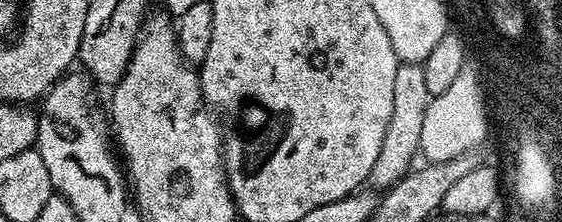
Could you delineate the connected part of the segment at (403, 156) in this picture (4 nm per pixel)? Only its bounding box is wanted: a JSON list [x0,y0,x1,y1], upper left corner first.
[369,62,432,192]

